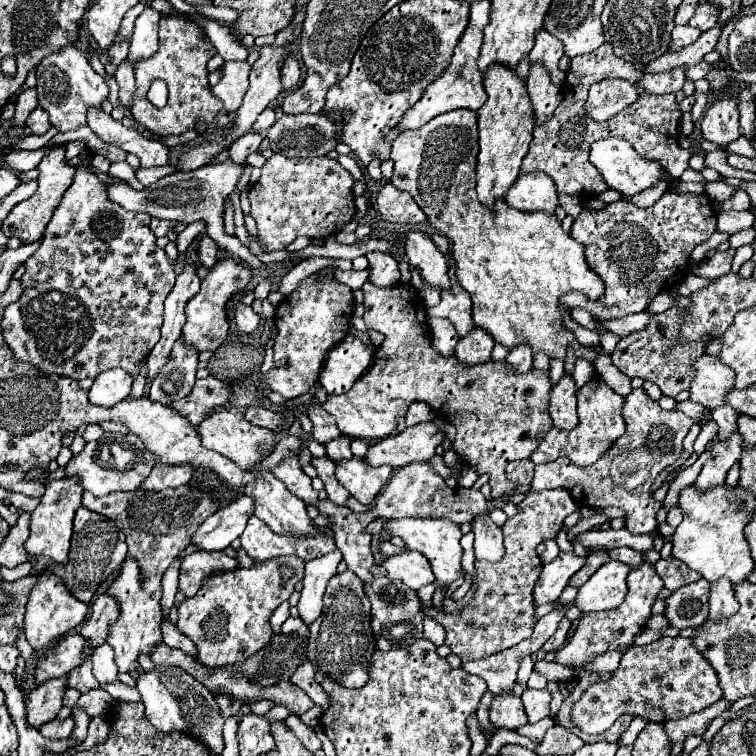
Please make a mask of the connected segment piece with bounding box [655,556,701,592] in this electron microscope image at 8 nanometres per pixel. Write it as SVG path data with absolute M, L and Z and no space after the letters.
M667 558L667 560L659 560L655 564L655 570L657 574L661 576L665 588L669 588L671 592L685 586L685 584L691 584L691 582L697 582L701 578L701 574L697 574L695 570L687 568L685 564L681 564L679 560L675 558Z

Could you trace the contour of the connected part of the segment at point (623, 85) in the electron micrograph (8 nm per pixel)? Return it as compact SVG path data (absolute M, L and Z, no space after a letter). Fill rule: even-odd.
M605 78L591 86L585 112L597 122L605 122L623 108L631 106L635 100L637 88L631 82L619 78Z

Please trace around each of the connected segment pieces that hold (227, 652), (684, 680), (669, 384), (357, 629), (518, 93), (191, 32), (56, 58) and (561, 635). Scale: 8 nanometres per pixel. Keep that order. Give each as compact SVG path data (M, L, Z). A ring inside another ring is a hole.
M281 556L281 558L273 558L273 560L265 560L265 562L255 562L251 568L227 570L227 574L213 574L211 578L207 578L207 582L201 586L201 590L193 598L187 598L177 608L177 612L179 612L177 630L181 630L187 638L191 638L195 642L195 646L199 650L199 662L205 666L217 668L217 666L241 662L241 660L249 658L251 654L255 654L257 650L261 650L273 636L269 618L271 618L273 610L291 596L291 592L295 590L295 584L303 578L303 566L305 566L305 560L301 560L301 558ZM283 564L289 564L295 570L293 578L287 582L281 580L281 572L279 572Z
M659 638L647 646L633 646L621 658L611 680L593 684L573 706L573 722L587 734L601 734L621 716L643 716L649 722L685 718L723 698L717 672L695 650L691 638Z
M669 308L661 314L655 314L649 320L649 326L645 326L645 330L633 332L619 340L615 352L611 354L611 362L629 378L639 376L643 380L655 382L665 396L675 398L681 390L689 390L689 384L693 380L693 360L705 354L705 344L679 344L677 330L681 328L683 314L685 312L681 308Z
M351 570L335 574L325 590L323 612L309 626L309 662L315 666L315 670L321 674L329 674L329 678L341 682L347 688L365 686L369 680L367 656L375 652L369 622L371 604L363 592L363 582Z
M489 66L489 74L483 76L485 92L489 94L487 102L477 110L479 116L479 160L477 160L477 194L483 206L493 206L493 202L513 186L513 182L519 176L521 160L527 154L531 132L535 128L533 124L533 104L529 102L529 94L525 90L525 80L519 78L513 70L505 70L505 66Z
M163 16L159 22L159 50L157 54L135 62L135 78L137 78L137 90L133 94L131 114L133 118L145 126L149 132L157 136L177 136L191 128L195 128L197 120L203 120L207 124L213 124L217 114L221 112L221 100L211 94L209 82L207 82L207 62L217 54L215 46L207 38L205 28L195 22L181 16ZM159 78L165 80L169 88L169 102L163 110L155 108L147 100L149 84Z
M69 44L41 60L41 64L37 66L37 92L39 104L49 114L51 124L61 132L67 132L85 126L87 108L101 108L101 102L107 98L109 88L105 80L91 68L85 50L75 44Z
M563 618L561 620L561 626L557 628L557 632L543 644L543 652L557 652L563 644L565 644L565 640L567 640L567 632L569 632L569 628L571 628L571 622L567 620L567 618Z

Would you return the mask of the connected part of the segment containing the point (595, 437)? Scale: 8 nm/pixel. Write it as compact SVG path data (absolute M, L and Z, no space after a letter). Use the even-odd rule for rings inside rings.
M593 376L577 392L577 396L579 396L579 402L577 402L579 424L569 432L567 430L557 430L557 428L547 430L543 434L541 444L537 446L537 450L529 458L533 464L545 464L545 462L557 460L559 456L567 456L575 466L591 466L609 450L609 446L615 442L615 438L625 432L625 422L623 422L623 416L621 416L625 398L615 394L605 384L605 380L601 376Z

